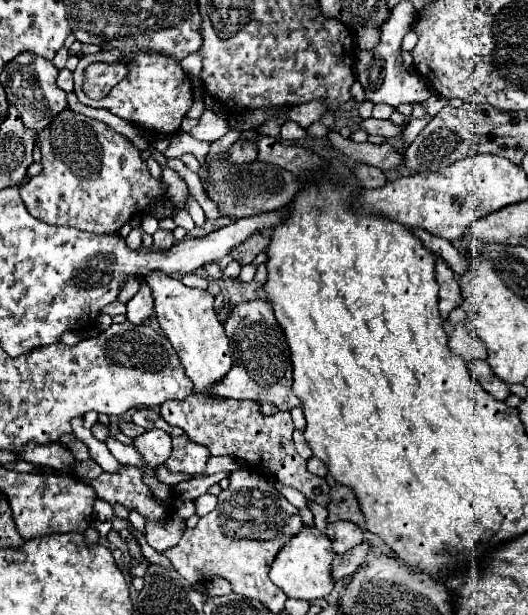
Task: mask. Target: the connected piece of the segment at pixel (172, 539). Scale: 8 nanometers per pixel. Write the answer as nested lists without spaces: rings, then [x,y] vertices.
[[[178,516],[168,518],[166,522],[146,522],[146,540],[156,552],[164,552],[166,548],[172,548],[178,544],[182,532],[180,526],[184,522]]]

